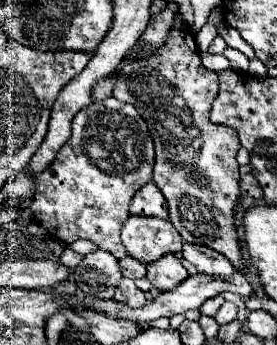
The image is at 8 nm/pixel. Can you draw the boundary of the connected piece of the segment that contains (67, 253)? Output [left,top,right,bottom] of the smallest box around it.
[60,248,83,271]

